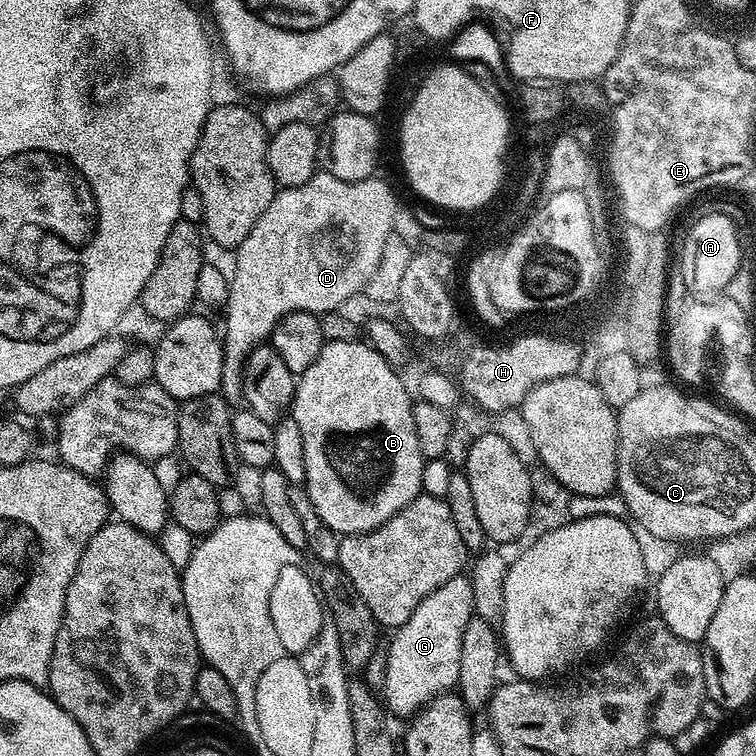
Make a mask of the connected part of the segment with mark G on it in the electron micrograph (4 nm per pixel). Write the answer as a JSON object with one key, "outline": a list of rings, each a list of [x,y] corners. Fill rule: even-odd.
{"outline":[[[467,575],[450,578],[434,594],[418,602],[418,610],[401,628],[395,629],[392,644],[387,645],[385,684],[382,700],[393,717],[411,718],[435,696],[451,693],[460,683],[462,634],[466,622],[475,613],[474,592]]]}

